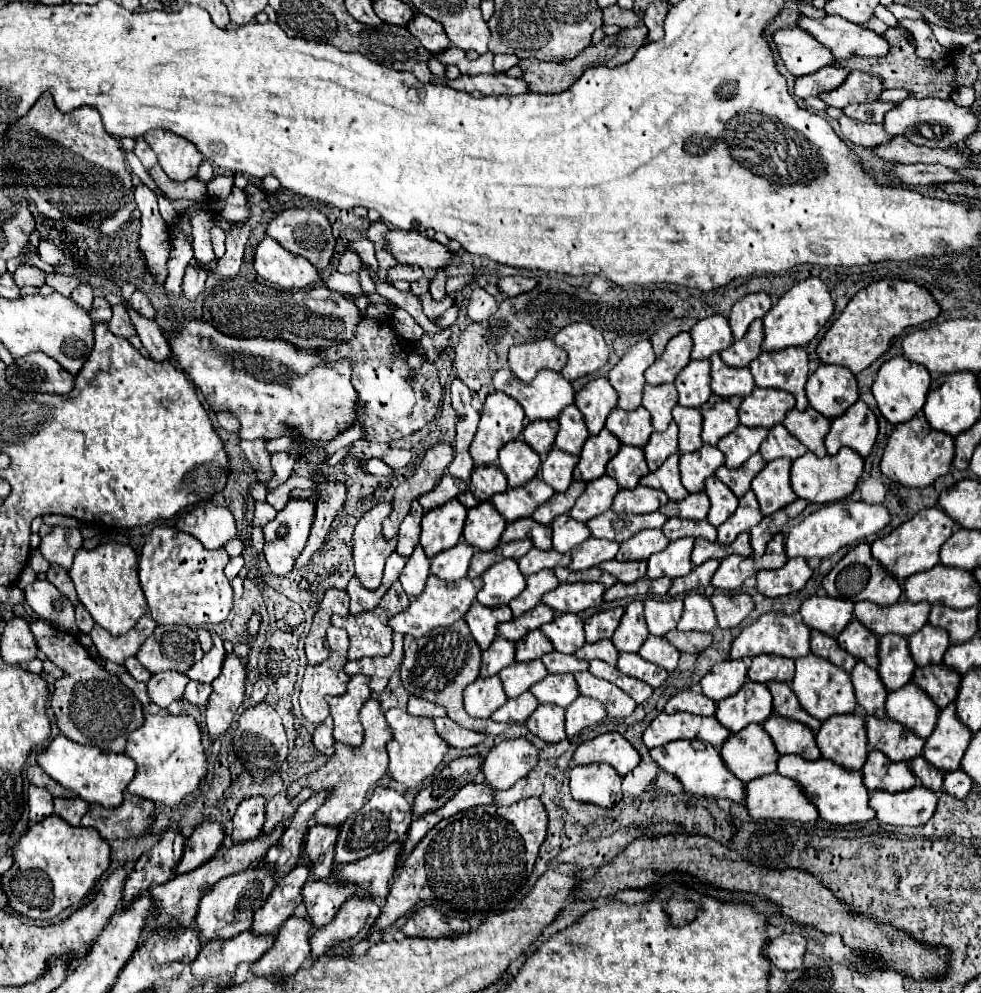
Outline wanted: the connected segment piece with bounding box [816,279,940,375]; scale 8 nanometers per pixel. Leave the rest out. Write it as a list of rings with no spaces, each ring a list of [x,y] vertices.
[[[894,279],[894,287],[888,281],[876,281],[850,299],[846,309],[818,343],[816,353],[824,365],[842,365],[858,375],[880,355],[884,355],[892,339],[896,339],[906,327],[920,325],[936,319],[938,315],[940,307],[924,287],[900,279]]]

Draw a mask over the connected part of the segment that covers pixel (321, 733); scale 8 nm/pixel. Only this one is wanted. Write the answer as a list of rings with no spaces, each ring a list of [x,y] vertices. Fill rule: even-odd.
[[[328,717],[322,725],[316,727],[314,731],[314,737],[312,737],[312,743],[316,745],[318,751],[322,751],[322,755],[330,757],[334,755],[334,737],[332,737],[332,719]]]

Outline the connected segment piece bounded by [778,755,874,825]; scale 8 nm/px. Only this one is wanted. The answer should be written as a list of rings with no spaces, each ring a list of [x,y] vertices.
[[[782,755],[778,759],[778,773],[788,779],[794,779],[802,787],[810,803],[816,805],[820,819],[828,823],[846,825],[846,823],[874,819],[874,811],[868,807],[868,789],[862,783],[860,771],[842,769],[840,765],[828,759],[806,761],[806,759],[798,759],[798,755]]]

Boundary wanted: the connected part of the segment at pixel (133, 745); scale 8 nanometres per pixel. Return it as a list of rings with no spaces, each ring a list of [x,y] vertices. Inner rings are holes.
[[[146,715],[144,725],[130,733],[126,755],[138,765],[128,791],[168,807],[178,807],[190,793],[200,789],[200,783],[208,773],[202,735],[190,715]]]

